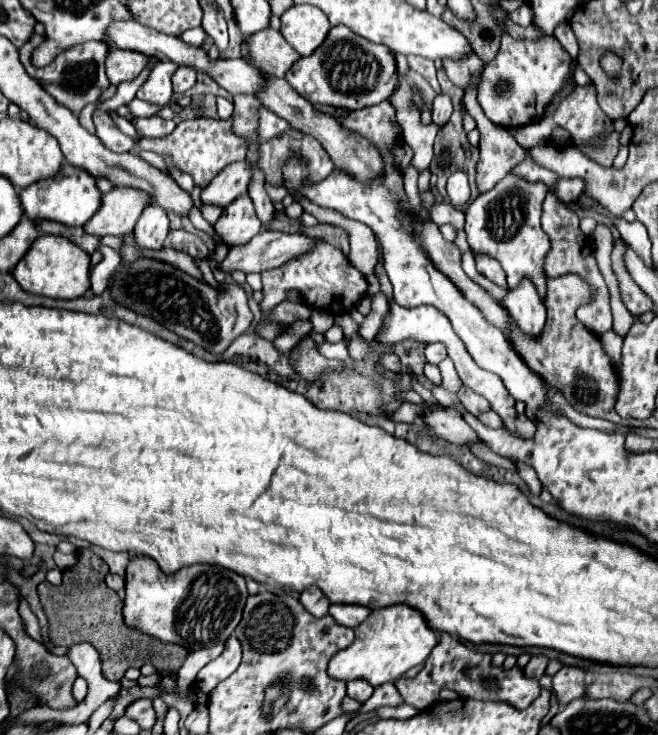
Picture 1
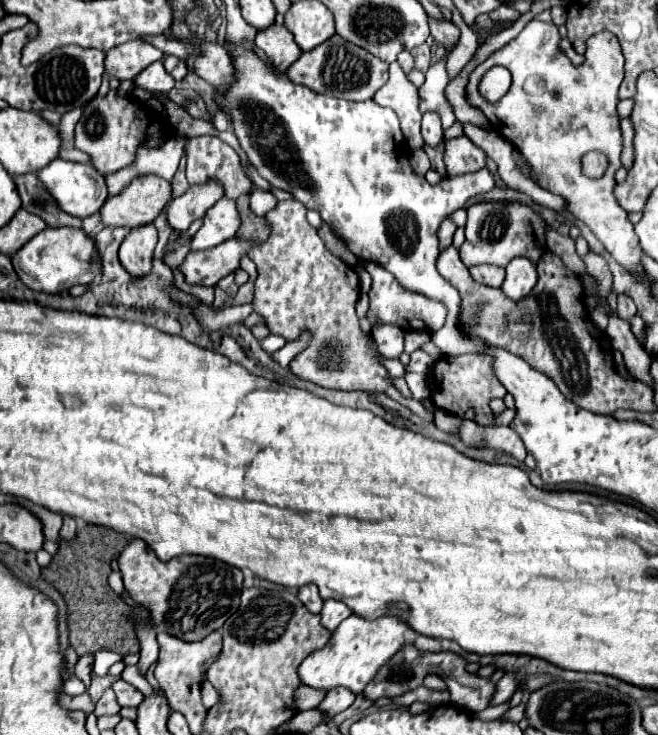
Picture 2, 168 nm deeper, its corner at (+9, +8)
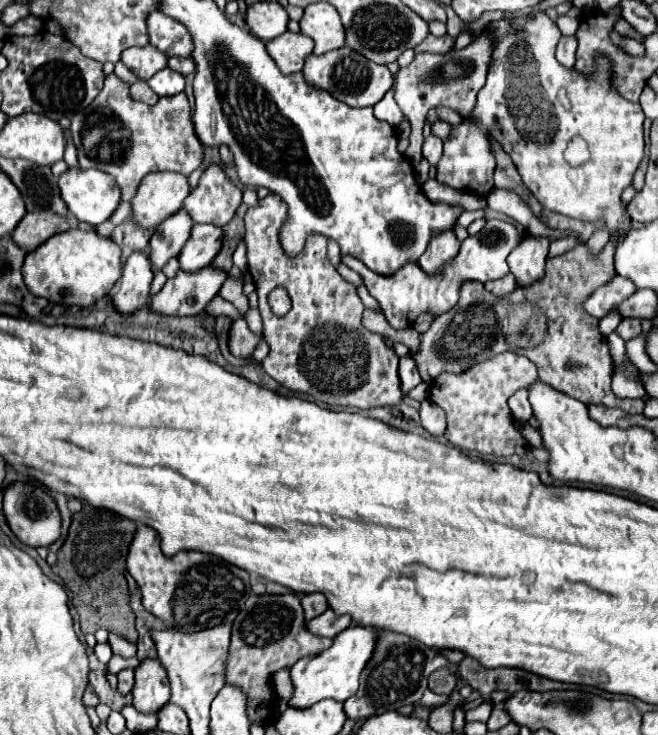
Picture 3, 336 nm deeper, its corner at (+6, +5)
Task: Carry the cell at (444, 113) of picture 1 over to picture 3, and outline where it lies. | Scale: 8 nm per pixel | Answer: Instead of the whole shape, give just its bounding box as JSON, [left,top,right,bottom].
[422,135,442,167]

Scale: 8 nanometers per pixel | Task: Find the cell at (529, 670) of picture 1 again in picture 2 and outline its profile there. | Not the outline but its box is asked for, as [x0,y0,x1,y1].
[493,672,517,706]

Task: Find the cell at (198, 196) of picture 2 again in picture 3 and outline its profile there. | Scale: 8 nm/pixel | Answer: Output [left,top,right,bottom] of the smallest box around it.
[148,211,192,271]

